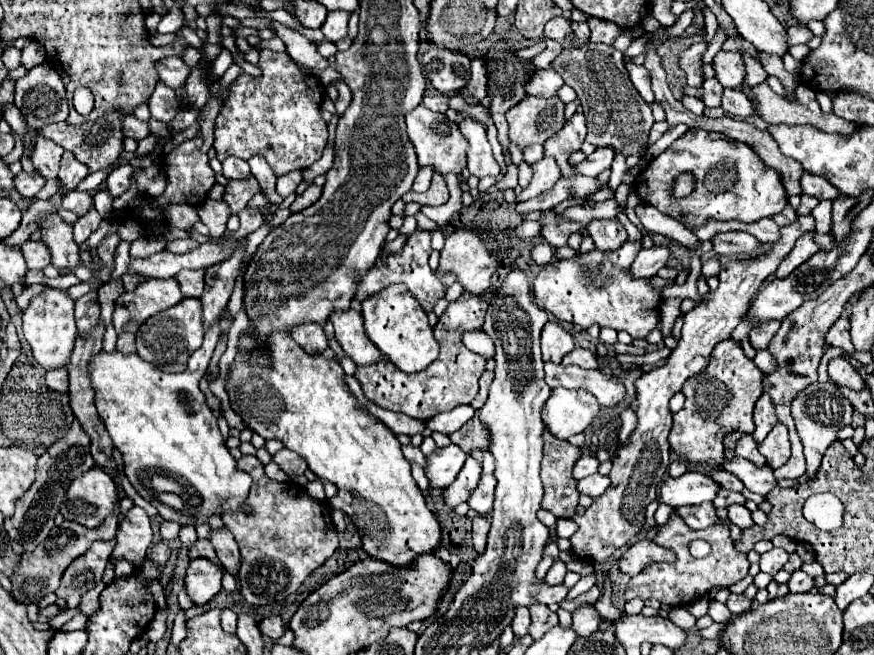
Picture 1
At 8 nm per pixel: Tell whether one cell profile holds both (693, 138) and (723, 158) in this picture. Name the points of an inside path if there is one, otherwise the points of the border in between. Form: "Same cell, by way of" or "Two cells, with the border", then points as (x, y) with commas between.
Same cell, by way of (706, 155)

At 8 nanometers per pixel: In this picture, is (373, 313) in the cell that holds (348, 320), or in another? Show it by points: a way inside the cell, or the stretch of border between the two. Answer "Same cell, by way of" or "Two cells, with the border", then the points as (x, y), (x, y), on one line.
Two cells, with the border (362, 312), (366, 335), (368, 336), (368, 339), (370, 339), (370, 341), (374, 343), (376, 347), (378, 347), (378, 349), (381, 351), (381, 354)

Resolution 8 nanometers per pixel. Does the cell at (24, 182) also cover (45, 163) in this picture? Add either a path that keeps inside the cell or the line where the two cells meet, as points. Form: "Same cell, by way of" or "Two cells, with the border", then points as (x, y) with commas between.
Two cells, with the border (36, 199), (37, 194), (41, 192), (47, 183), (46, 179), (38, 172)

